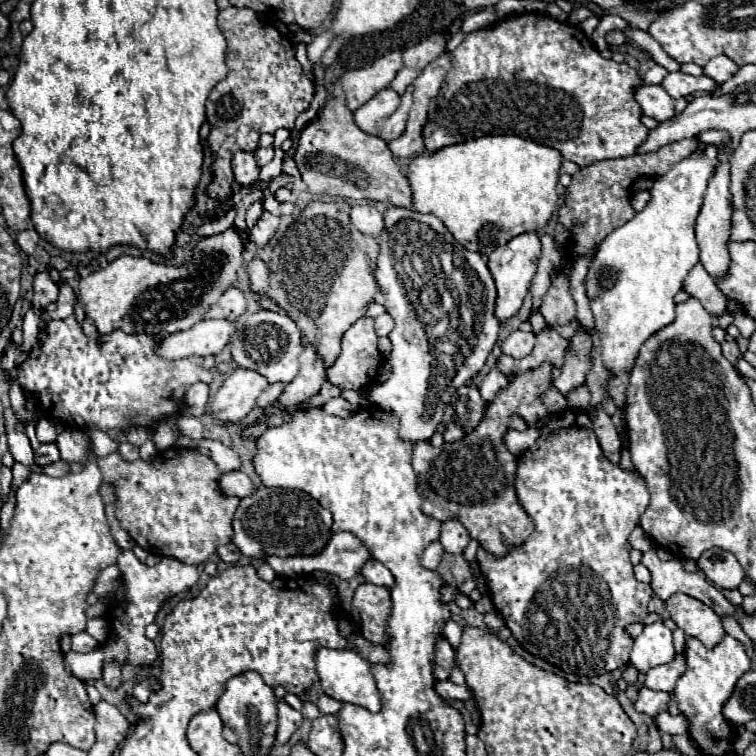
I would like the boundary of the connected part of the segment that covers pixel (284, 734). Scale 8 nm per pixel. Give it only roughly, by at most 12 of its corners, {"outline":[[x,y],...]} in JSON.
{"outline":[[285,701],[279,707],[277,743],[287,743],[303,715]]}

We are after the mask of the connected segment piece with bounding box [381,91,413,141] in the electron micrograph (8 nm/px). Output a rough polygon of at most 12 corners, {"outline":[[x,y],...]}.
{"outline":[[401,95],[399,109],[385,121],[381,137],[393,141],[405,133],[413,95]]}

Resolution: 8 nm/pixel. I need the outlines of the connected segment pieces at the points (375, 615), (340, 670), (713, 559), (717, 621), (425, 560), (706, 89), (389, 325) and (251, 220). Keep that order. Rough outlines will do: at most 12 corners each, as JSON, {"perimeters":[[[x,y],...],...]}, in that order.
{"perimeters":[[[361,583],[351,601],[359,629],[377,645],[387,643],[391,611],[387,587]],[[353,649],[315,651],[327,695],[379,711],[379,691]],[[707,549],[699,569],[719,589],[737,589],[745,579],[735,555]],[[675,593],[669,617],[687,637],[713,649],[727,635],[721,617],[697,599]],[[435,541],[421,553],[425,569],[437,569],[443,547]],[[669,73],[661,83],[673,99],[713,93],[721,83],[707,75]],[[389,313],[375,319],[375,333],[389,335],[393,319]],[[255,201],[247,209],[245,219],[247,227],[257,223],[261,211],[263,211],[263,203]]]}

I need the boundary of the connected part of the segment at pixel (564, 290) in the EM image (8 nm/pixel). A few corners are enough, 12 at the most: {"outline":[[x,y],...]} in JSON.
{"outline":[[561,273],[539,311],[549,325],[575,321],[569,277]]}

